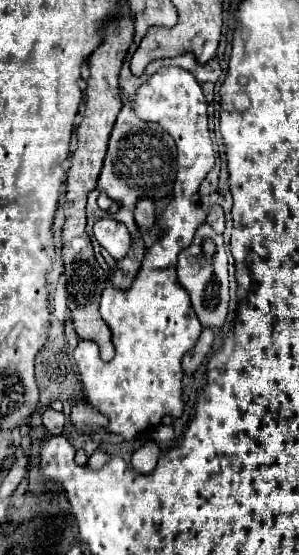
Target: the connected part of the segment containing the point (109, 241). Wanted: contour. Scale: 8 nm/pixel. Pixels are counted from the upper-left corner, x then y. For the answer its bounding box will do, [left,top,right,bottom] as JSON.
[94,218,129,259]

